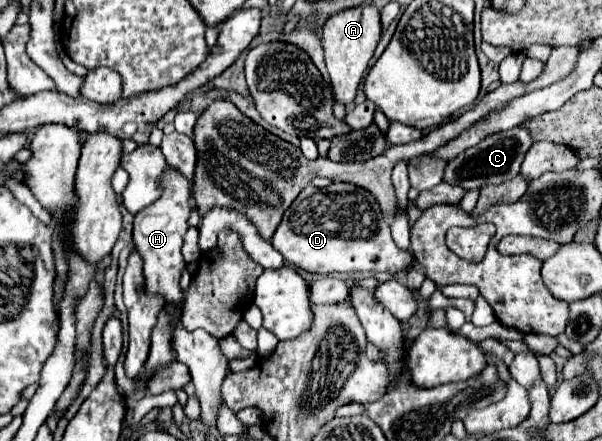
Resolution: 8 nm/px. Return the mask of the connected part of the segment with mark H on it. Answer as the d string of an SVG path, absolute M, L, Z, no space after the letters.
M165 167L161 175L161 197L153 201L149 207L141 209L135 215L133 223L133 245L135 251L143 259L143 273L149 293L161 293L167 303L181 301L179 279L185 269L185 259L181 255L183 237L189 229L189 215L191 215L191 183L185 175L173 167Z

